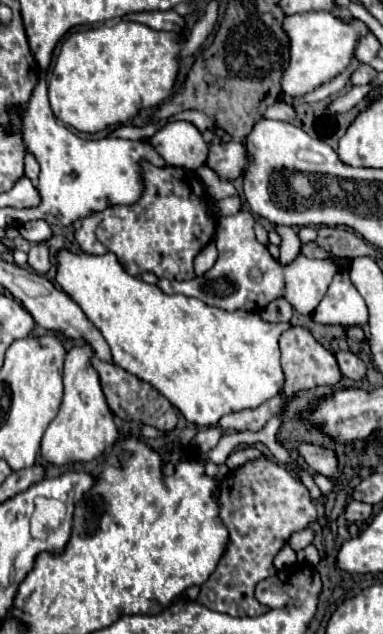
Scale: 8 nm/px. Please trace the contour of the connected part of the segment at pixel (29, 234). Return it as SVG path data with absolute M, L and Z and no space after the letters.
M28 221L28 225L20 229L20 235L32 243L42 243L52 237L52 227L46 221Z

